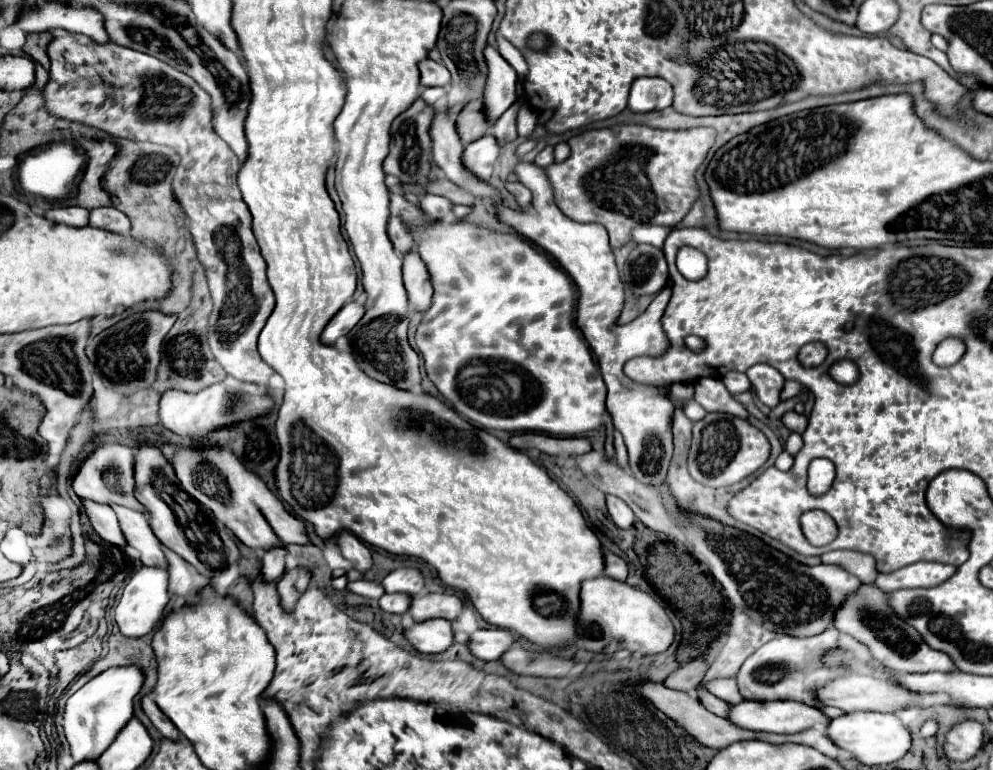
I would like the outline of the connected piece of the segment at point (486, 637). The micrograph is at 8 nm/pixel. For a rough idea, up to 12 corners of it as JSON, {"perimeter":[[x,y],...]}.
{"perimeter":[[476,630],[470,652],[498,660],[514,644],[508,630]]}

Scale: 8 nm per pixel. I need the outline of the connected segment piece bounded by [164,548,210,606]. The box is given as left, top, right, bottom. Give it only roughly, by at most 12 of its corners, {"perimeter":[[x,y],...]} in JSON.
{"perimeter":[[164,548],[168,560],[168,592],[198,602],[206,584],[190,564]]}

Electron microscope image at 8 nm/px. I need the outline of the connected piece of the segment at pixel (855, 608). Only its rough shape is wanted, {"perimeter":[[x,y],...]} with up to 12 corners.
{"perimeter":[[874,584],[834,612],[834,628],[898,672],[950,672]]}

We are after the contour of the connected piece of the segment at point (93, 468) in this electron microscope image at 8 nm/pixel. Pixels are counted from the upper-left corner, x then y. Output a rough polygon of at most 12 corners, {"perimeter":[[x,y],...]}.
{"perimeter":[[106,444],[86,458],[72,488],[82,500],[126,506],[134,498],[134,452]]}

